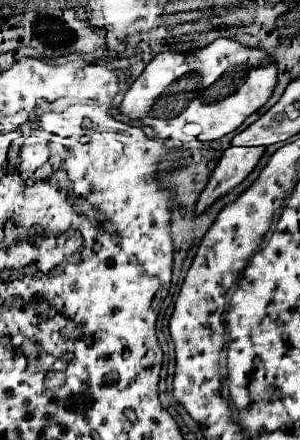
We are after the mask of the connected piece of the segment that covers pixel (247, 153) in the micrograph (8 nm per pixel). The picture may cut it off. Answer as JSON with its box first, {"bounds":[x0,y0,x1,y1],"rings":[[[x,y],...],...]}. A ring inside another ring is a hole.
{"bounds":[196,146,266,212],"rings":[[[232,146],[224,152],[220,158],[216,170],[212,172],[208,186],[200,194],[200,200],[196,204],[196,212],[204,212],[208,206],[212,206],[214,200],[236,188],[260,162],[266,146],[258,148],[244,148],[244,146]]]}

